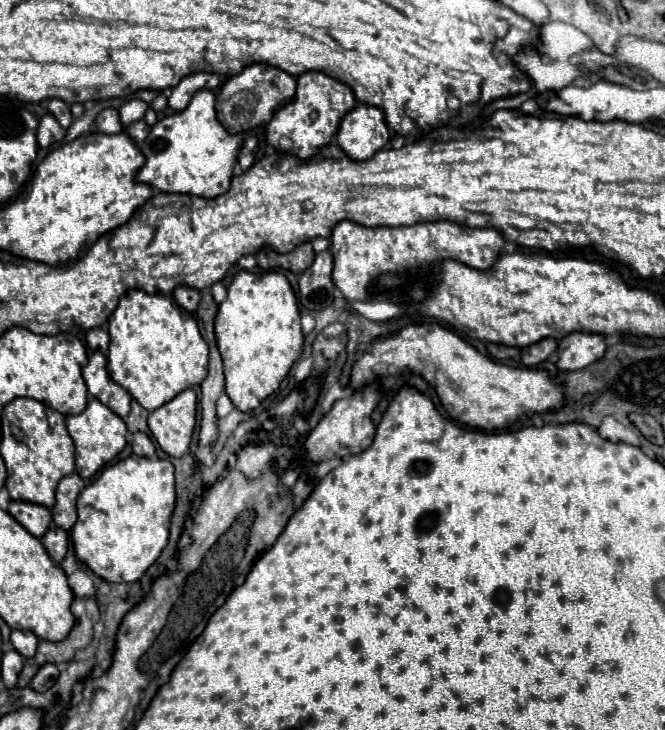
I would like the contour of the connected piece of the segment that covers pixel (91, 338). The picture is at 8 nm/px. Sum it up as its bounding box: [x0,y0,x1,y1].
[86,328,110,354]

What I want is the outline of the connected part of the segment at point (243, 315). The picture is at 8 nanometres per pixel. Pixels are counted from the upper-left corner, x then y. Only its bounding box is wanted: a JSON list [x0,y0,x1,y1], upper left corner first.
[214,272,304,412]

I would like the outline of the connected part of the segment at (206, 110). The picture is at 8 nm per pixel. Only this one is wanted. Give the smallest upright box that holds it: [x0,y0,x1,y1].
[136,90,242,198]

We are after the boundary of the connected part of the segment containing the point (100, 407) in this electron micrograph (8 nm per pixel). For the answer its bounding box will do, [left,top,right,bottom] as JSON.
[66,398,126,478]

